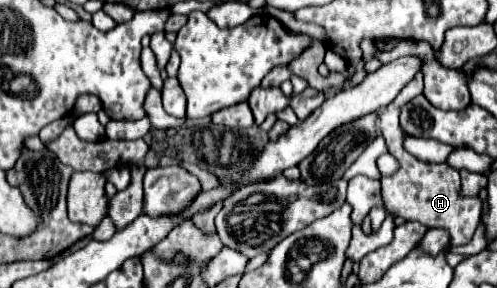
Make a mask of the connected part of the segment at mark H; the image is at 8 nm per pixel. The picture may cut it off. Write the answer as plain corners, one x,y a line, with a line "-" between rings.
421,71
401,89
397,99
385,107
385,111
379,117
379,131
385,137
389,145
389,153
399,161
399,171
381,177
381,191
383,191
383,201
385,209
407,219
407,221
419,221
425,223
425,227
441,227
449,233
449,245
465,245
471,241
475,229
477,229
477,201
481,201
477,195
475,197
463,197
461,195
461,179
459,171
449,167
447,163
423,163
415,159
411,153
403,149
403,129
399,127
399,111
401,105
411,101
413,97
421,95
423,87
423,75

